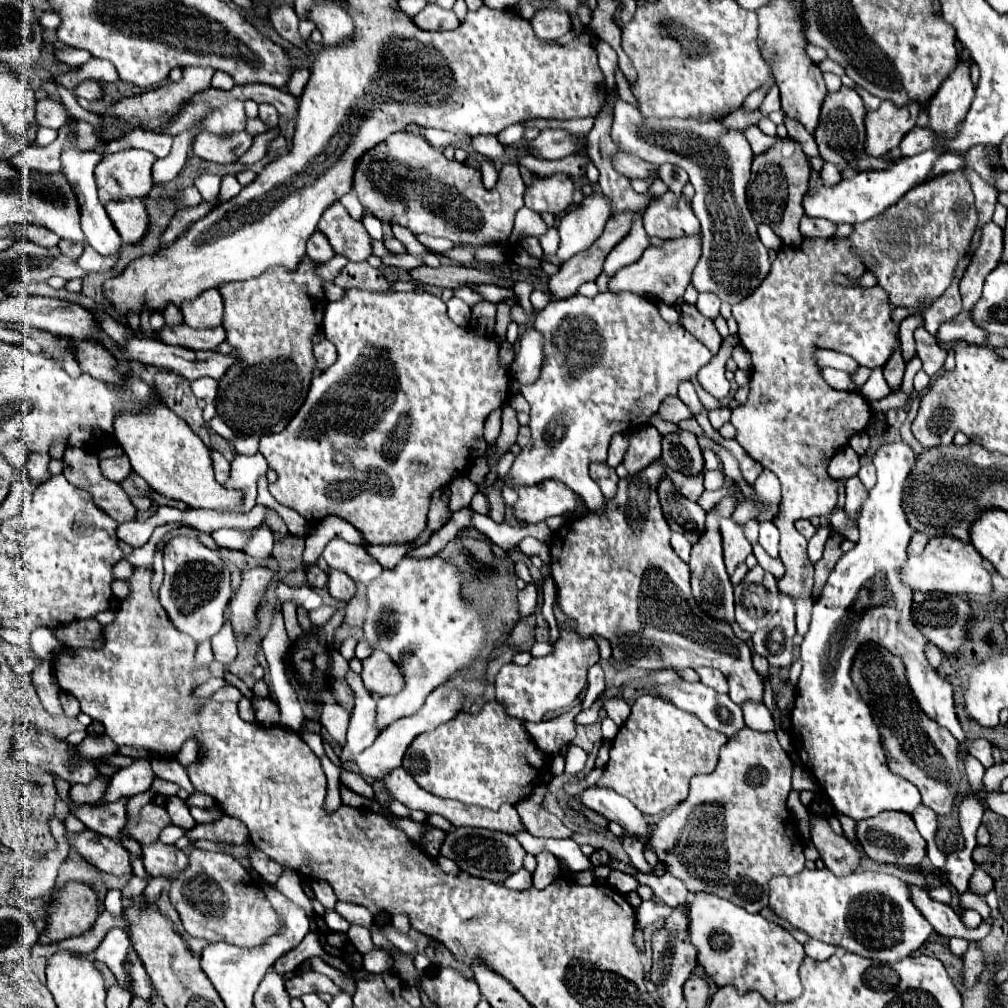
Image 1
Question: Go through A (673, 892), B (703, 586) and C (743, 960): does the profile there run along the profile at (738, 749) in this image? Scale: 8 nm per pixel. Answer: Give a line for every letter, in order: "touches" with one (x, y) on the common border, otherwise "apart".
A: touches (681, 882)
B: apart
C: touches (727, 900)

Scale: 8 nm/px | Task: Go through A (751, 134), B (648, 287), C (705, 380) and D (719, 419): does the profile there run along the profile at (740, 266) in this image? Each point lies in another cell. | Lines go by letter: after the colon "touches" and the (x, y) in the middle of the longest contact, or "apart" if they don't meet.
A: touches (748, 143)
B: touches (699, 257)
C: apart
D: apart

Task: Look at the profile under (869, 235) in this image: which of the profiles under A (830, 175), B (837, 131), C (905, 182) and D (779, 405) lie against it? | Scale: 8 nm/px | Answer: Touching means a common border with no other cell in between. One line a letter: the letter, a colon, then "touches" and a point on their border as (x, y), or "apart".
A: apart
B: apart
C: touches (891, 206)
D: touches (856, 254)

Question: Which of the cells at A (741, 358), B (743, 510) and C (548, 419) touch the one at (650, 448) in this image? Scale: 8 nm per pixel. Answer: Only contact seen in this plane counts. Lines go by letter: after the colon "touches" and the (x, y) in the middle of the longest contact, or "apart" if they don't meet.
A: apart
B: apart
C: touches (637, 427)

